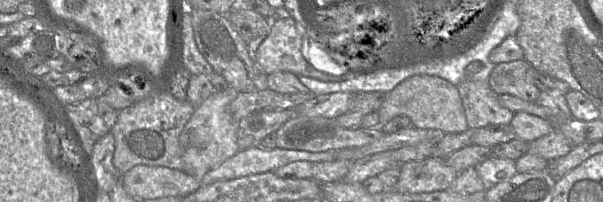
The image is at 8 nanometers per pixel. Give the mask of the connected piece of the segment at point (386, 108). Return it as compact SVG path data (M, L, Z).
M420 74L411 76L386 93L386 99L377 111L380 125L398 115L410 118L412 125L420 129L459 133L468 129L465 111L457 86L438 76Z

